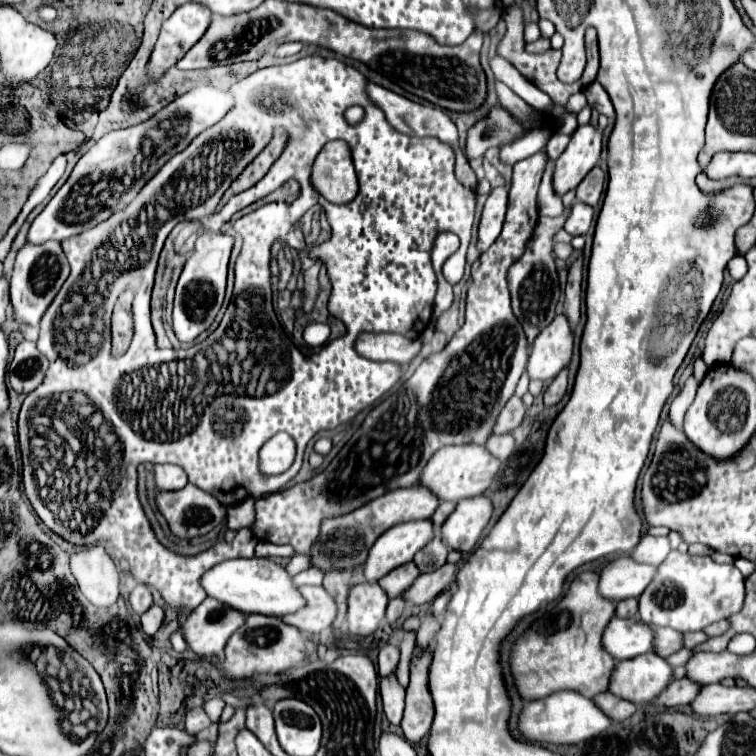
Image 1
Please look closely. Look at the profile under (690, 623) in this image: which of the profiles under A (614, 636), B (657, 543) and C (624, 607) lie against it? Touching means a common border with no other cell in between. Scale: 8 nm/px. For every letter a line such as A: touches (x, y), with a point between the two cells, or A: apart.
A: touches (644, 622)
B: touches (666, 558)
C: touches (638, 607)

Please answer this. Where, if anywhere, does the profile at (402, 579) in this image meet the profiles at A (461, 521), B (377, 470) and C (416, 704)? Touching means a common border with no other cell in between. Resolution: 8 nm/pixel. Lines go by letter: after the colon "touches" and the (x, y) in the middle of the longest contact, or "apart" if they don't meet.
A: apart
B: apart
C: apart

